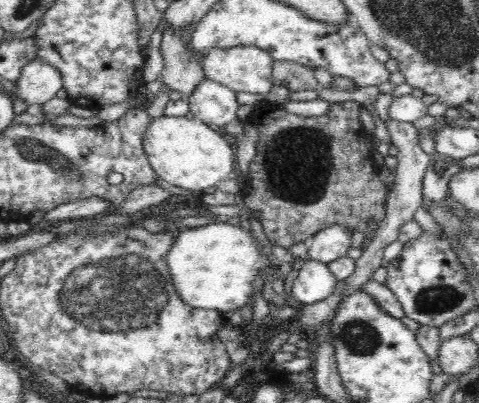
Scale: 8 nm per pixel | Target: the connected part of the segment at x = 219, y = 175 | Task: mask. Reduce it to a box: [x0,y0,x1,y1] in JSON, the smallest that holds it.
[143,116,235,191]

